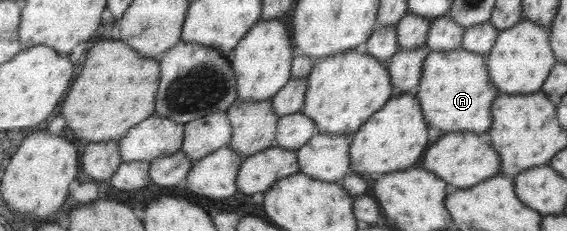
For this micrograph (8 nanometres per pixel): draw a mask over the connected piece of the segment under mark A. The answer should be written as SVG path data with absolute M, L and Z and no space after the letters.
M462 48L428 52L415 93L429 128L438 128L444 134L486 132L492 126L490 106L499 95L499 90L491 81L486 56Z

